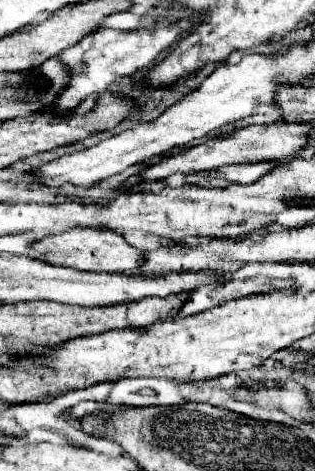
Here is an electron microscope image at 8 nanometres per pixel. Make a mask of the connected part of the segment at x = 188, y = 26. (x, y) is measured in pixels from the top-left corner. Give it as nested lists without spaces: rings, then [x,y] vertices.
[[[183,18],[183,20],[177,20],[175,24],[171,24],[167,28],[155,28],[155,30],[133,30],[133,32],[113,30],[113,28],[95,30],[93,34],[85,36],[81,42],[77,42],[75,46],[71,46],[71,48],[67,48],[59,54],[59,60],[71,72],[71,80],[65,86],[65,90],[61,92],[59,102],[55,104],[53,112],[69,114],[85,98],[103,94],[115,78],[129,76],[135,70],[147,68],[151,64],[151,60],[155,60],[161,50],[169,48],[177,40],[177,36],[189,34],[191,30],[193,30],[193,20],[191,18]]]

